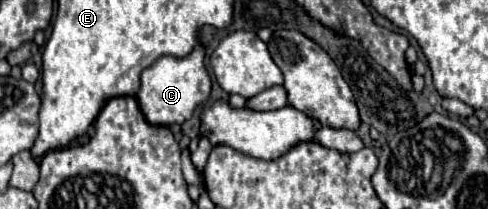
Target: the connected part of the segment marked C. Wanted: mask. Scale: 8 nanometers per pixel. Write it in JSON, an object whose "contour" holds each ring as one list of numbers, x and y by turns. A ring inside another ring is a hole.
{"contour":[[196,46,194,52,182,60,172,56,162,56,152,66,148,66,142,72,136,100,150,124,170,126,170,124,182,124,190,120,196,106,210,96,210,88,212,88,210,76,204,68,204,48]]}

